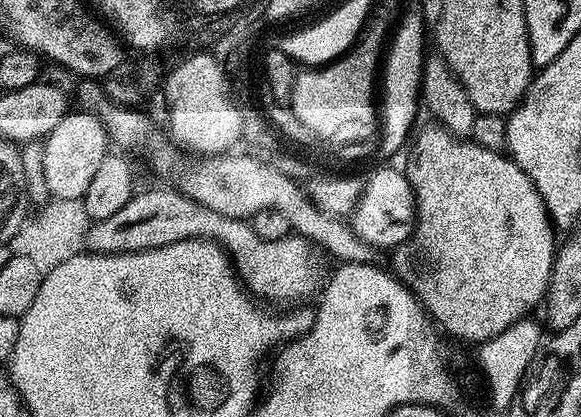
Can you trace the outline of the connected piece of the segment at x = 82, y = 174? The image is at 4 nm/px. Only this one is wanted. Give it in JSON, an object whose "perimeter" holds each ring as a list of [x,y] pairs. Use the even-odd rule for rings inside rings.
{"perimeter":[[[80,110],[68,111],[43,140],[45,186],[48,193],[57,199],[82,200],[85,190],[89,190],[89,182],[97,175],[101,162],[109,155],[107,146],[109,139],[105,126],[96,116]]]}

